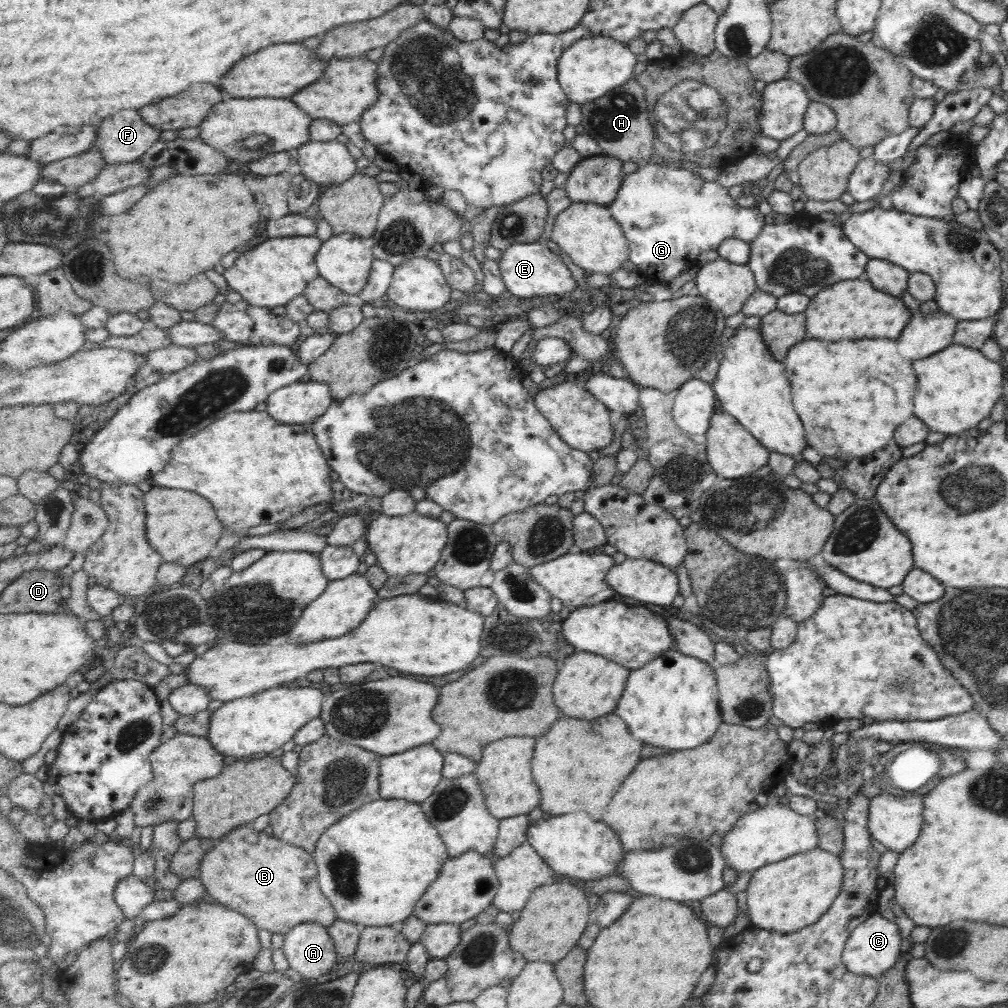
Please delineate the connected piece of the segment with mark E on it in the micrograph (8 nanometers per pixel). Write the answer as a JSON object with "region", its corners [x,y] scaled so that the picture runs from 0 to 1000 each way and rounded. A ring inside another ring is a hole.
{"region":[[[513,241],[498,249],[497,268],[500,279],[504,283],[509,297],[530,296],[530,294],[546,294],[546,292],[575,293],[573,280],[569,278],[567,268],[562,264],[557,253],[540,242]]]}

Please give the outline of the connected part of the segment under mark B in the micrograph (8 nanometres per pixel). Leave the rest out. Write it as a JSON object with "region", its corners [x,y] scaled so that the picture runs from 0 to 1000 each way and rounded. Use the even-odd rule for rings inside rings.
{"region":[[[249,817],[234,822],[218,832],[218,837],[207,845],[200,854],[199,872],[204,878],[205,885],[230,903],[246,907],[254,915],[258,922],[265,922],[270,926],[285,928],[293,919],[302,916],[317,916],[323,920],[329,919],[335,914],[335,904],[329,897],[320,880],[316,876],[315,855],[312,847],[306,847],[304,842],[298,839],[294,841],[288,835],[278,833],[274,828],[268,829],[262,824],[254,824],[248,821]]]}

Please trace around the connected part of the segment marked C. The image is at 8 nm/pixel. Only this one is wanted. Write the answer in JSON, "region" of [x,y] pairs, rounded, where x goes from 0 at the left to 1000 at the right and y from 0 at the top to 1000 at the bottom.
{"region":[[[872,905],[864,907],[854,915],[840,931],[835,945],[835,955],[847,966],[858,966],[872,971],[882,960],[885,960],[896,944],[896,931],[893,922],[887,915],[875,910]]]}

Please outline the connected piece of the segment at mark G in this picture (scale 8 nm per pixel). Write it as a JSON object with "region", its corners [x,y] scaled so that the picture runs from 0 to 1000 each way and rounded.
{"region":[[[649,162],[622,174],[617,184],[614,196],[603,204],[614,218],[626,241],[625,258],[632,269],[644,278],[655,280],[673,276],[679,268],[694,262],[694,252],[700,248],[710,248],[716,239],[722,236],[746,241],[757,231],[759,213],[751,206],[736,206],[722,194],[722,188],[712,180],[698,181],[696,176],[683,167],[673,167],[669,162]]]}

